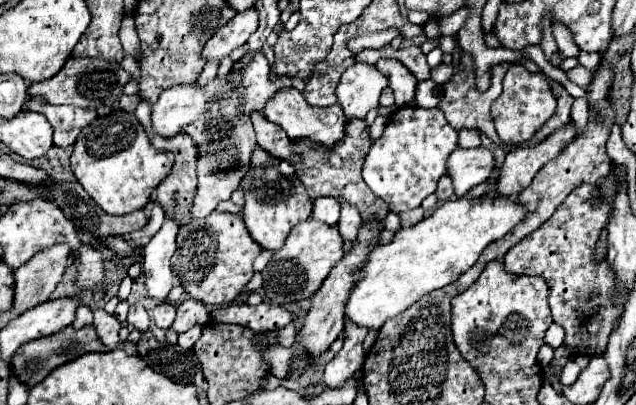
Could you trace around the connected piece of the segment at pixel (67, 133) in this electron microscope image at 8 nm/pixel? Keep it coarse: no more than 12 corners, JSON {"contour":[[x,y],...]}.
{"contour":[[41,99],[27,105],[53,125],[53,143],[69,147],[79,131],[95,119],[81,107],[47,105]]}

